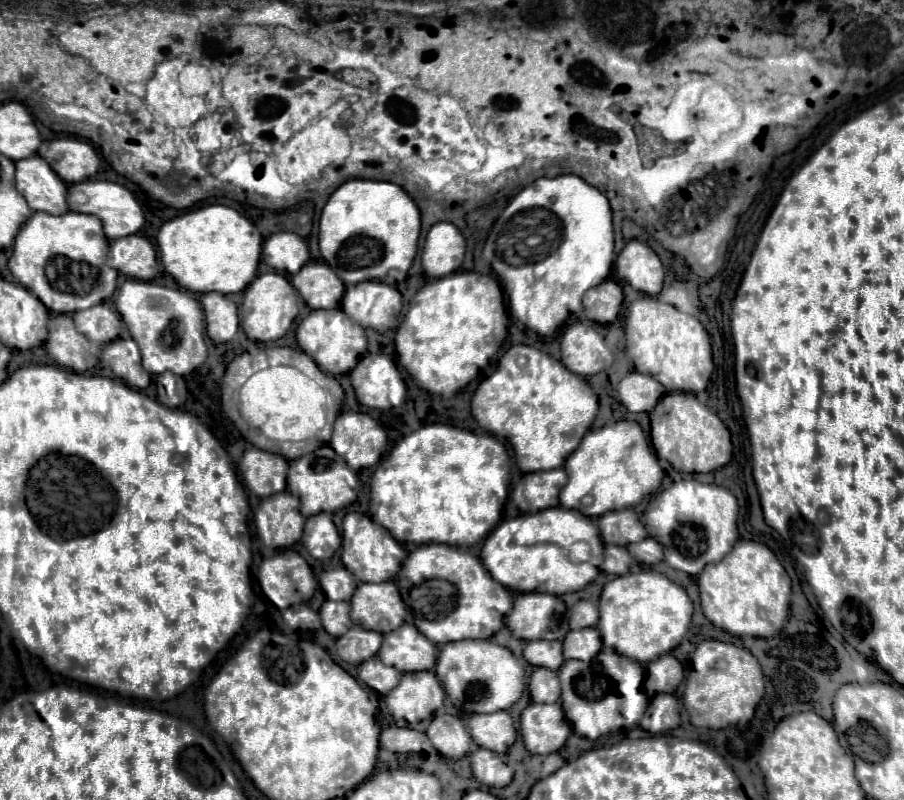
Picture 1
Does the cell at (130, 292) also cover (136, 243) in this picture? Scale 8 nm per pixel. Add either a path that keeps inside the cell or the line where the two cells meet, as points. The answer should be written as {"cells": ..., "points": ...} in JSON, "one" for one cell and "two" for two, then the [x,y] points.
{"cells":"two","points":[[130,278],[141,281],[156,280]]}

